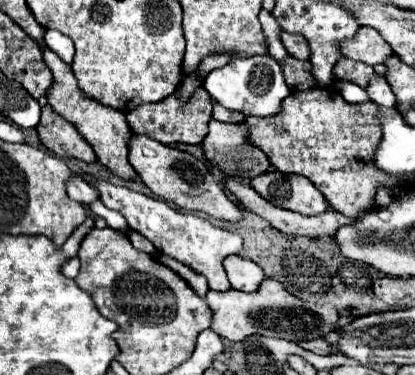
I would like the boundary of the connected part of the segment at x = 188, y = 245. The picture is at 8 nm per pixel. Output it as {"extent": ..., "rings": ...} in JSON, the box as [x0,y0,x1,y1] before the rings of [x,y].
{"extent":[97,181,243,291],"rings":[[[97,181],[97,189],[103,197],[103,203],[109,209],[115,209],[119,213],[123,213],[123,217],[127,219],[129,227],[141,235],[145,235],[157,251],[163,251],[165,255],[185,263],[187,267],[195,269],[197,273],[205,275],[209,281],[209,287],[215,291],[227,291],[231,285],[227,281],[227,275],[223,273],[223,257],[227,255],[235,255],[241,251],[243,239],[237,233],[213,227],[209,221],[195,217],[191,213],[179,213],[173,207],[169,207],[165,201],[161,199],[151,199],[143,193],[131,191],[127,187],[115,187],[111,183],[105,181]]]}

